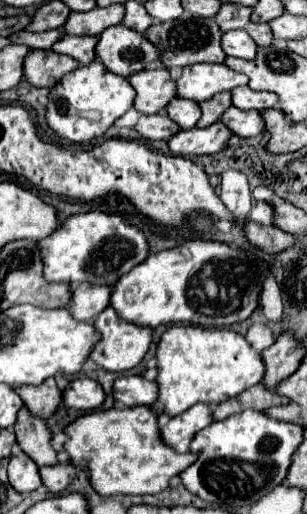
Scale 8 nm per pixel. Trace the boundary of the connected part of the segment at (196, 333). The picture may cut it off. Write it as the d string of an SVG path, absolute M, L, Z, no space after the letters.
M174 326L160 338L158 350L158 388L164 412L176 416L198 402L220 404L228 398L236 398L246 388L262 382L266 366L262 354L254 350L246 338L226 328L202 328L202 326Z

